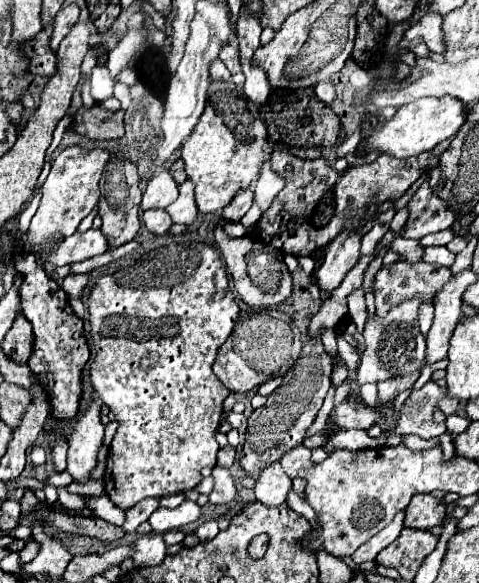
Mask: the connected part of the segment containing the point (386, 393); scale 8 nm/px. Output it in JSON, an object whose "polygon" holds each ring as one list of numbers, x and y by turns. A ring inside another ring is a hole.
{"polygon":[[425,360,421,362,419,370,413,372,413,374,409,374,409,376,397,376,397,378,389,378,389,380,385,380,385,382,379,382,377,388,379,388,379,398,383,400,381,406,389,406,389,404,393,402,393,398,395,398,399,392,411,388,411,386,415,384,415,380,419,378,423,366,425,366]]}

